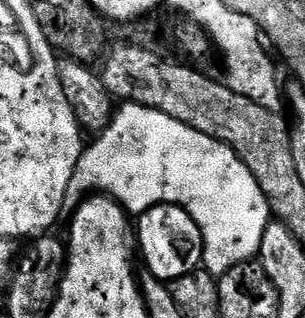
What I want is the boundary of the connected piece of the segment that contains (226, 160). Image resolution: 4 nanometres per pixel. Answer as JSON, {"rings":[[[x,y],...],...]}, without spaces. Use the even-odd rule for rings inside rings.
{"rings":[[[124,102],[116,110],[109,126],[92,139],[95,140],[84,146],[77,169],[73,169],[73,181],[69,181],[64,212],[74,212],[92,193],[110,195],[122,203],[124,211],[135,217],[159,203],[172,203],[184,207],[189,217],[197,221],[203,238],[202,266],[211,275],[223,275],[233,265],[254,260],[258,256],[262,235],[273,219],[271,207],[265,193],[261,193],[261,185],[257,185],[253,173],[249,173],[233,148],[157,109],[129,102]]]}

